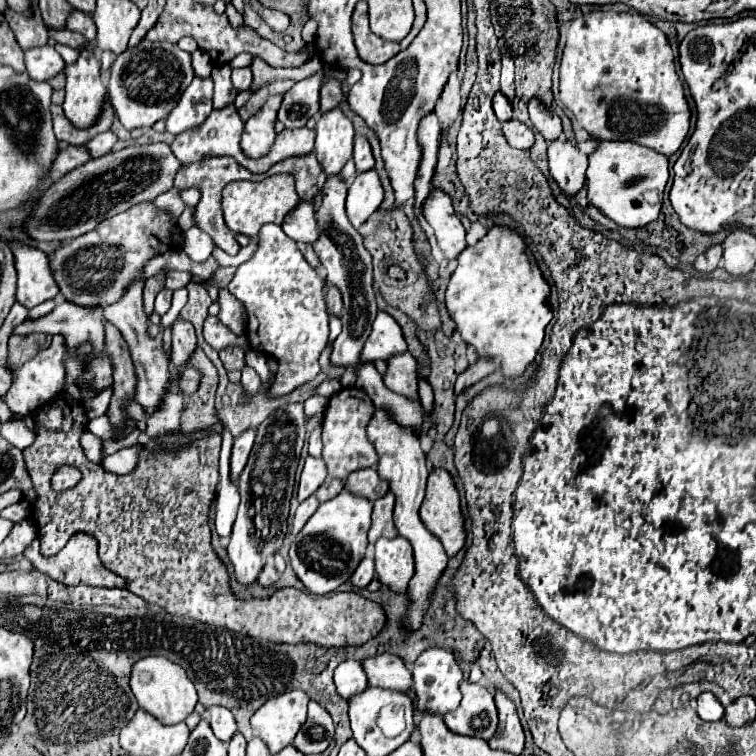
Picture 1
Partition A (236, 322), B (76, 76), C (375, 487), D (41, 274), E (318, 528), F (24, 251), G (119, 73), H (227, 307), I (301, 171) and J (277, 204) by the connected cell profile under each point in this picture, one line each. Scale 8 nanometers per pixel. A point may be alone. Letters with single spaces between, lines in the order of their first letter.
A H
B
C
D F
E
G
I
J

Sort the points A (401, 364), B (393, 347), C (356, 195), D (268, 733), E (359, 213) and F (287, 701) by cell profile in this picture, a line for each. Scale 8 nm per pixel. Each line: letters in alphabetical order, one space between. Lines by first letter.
A
B
C E
D F

